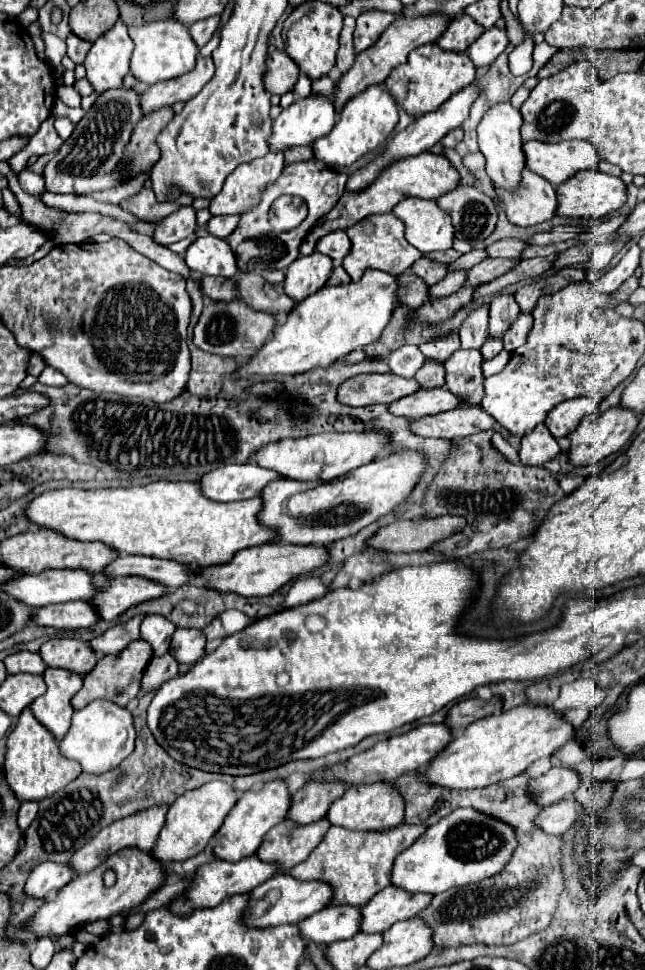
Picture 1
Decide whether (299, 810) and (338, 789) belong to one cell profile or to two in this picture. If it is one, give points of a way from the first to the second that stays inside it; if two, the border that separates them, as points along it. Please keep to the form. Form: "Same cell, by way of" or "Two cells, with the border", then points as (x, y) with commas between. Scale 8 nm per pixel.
Same cell, by way of (312, 812)

